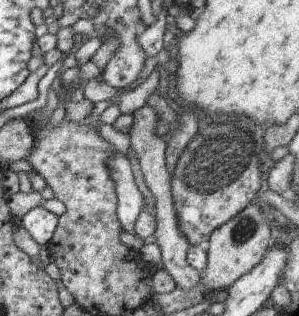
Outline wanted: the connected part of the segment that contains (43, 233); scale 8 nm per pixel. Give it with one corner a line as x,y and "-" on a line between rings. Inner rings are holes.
42,203
35,206
33,210
29,210
22,219
18,220
18,223
23,224
31,238
39,245
51,245
51,242
54,242
58,222
58,216
51,210
43,208

